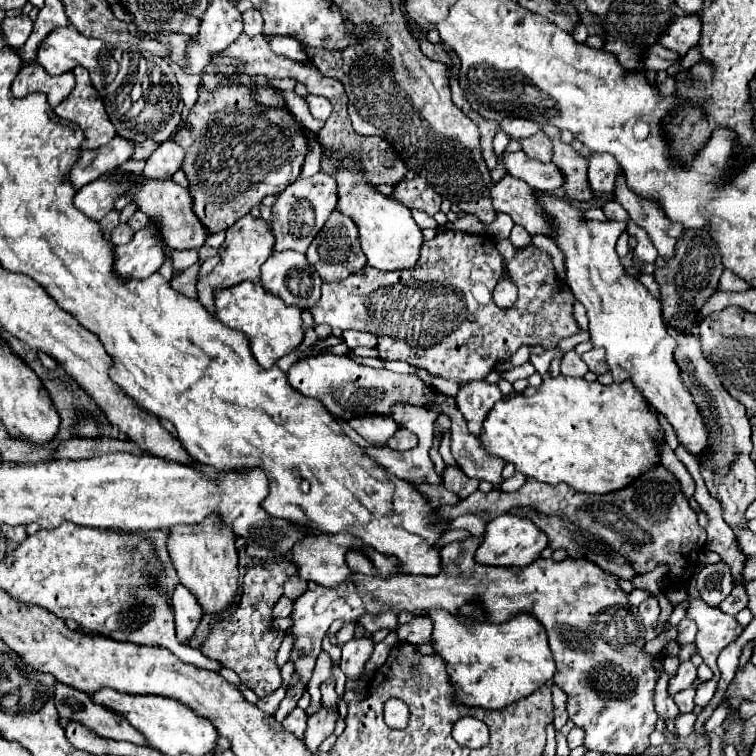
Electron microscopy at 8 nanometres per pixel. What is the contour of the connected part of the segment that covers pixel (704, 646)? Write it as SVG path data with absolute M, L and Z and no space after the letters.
M689 598L689 602L691 606L687 610L687 616L695 620L699 628L695 646L703 660L717 660L719 652L731 642L735 642L743 628L733 616L727 616L719 608L705 604L701 598Z

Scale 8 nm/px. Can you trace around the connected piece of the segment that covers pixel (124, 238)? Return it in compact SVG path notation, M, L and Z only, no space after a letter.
M119 224L113 232L111 232L111 242L117 246L117 244L125 244L125 242L131 242L133 238L133 228L129 228L129 224Z

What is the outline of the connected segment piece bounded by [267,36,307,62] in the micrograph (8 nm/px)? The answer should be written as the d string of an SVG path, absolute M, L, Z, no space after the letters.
M273 36L273 38L267 38L267 40L269 40L273 52L279 52L283 56L289 56L291 60L301 60L301 62L307 60L305 50L303 50L303 46L297 40L283 38L283 36Z

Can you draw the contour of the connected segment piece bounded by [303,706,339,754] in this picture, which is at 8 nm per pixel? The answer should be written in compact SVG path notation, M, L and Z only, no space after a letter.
M321 706L319 712L315 712L309 720L307 720L307 730L305 730L305 746L317 754L317 748L319 744L333 734L335 730L335 722L337 722L337 708L327 708L327 706Z

